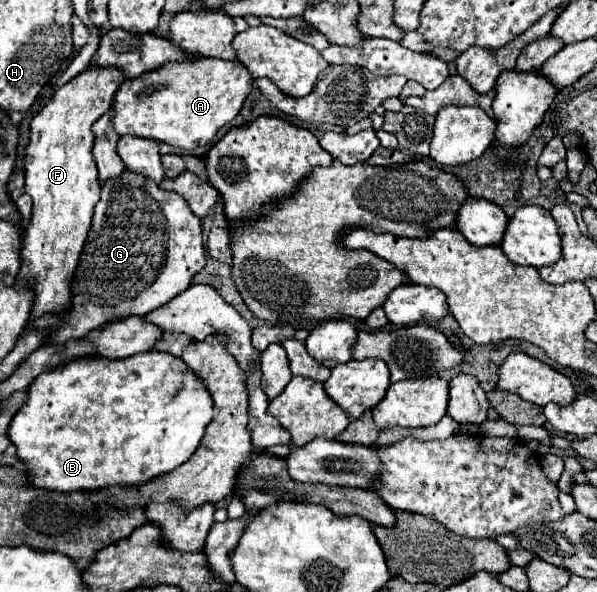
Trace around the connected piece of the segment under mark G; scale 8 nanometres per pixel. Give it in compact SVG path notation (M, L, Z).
M125 170L119 180L101 182L101 200L95 206L91 230L87 234L79 264L71 282L71 306L63 316L45 314L33 322L35 328L49 330L45 344L65 344L67 340L79 340L87 332L101 328L109 322L127 316L143 316L151 310L167 304L177 294L191 286L193 276L205 266L205 248L199 228L199 218L191 212L187 202L173 190L163 190L151 178Z

